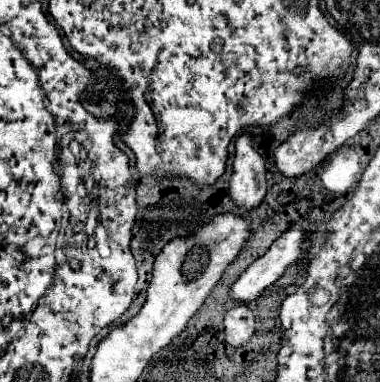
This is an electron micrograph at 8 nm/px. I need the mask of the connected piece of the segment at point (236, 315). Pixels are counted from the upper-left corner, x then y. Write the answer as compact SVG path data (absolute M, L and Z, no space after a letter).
M238 305L226 313L226 343L232 347L246 345L254 335L254 317L246 305Z

